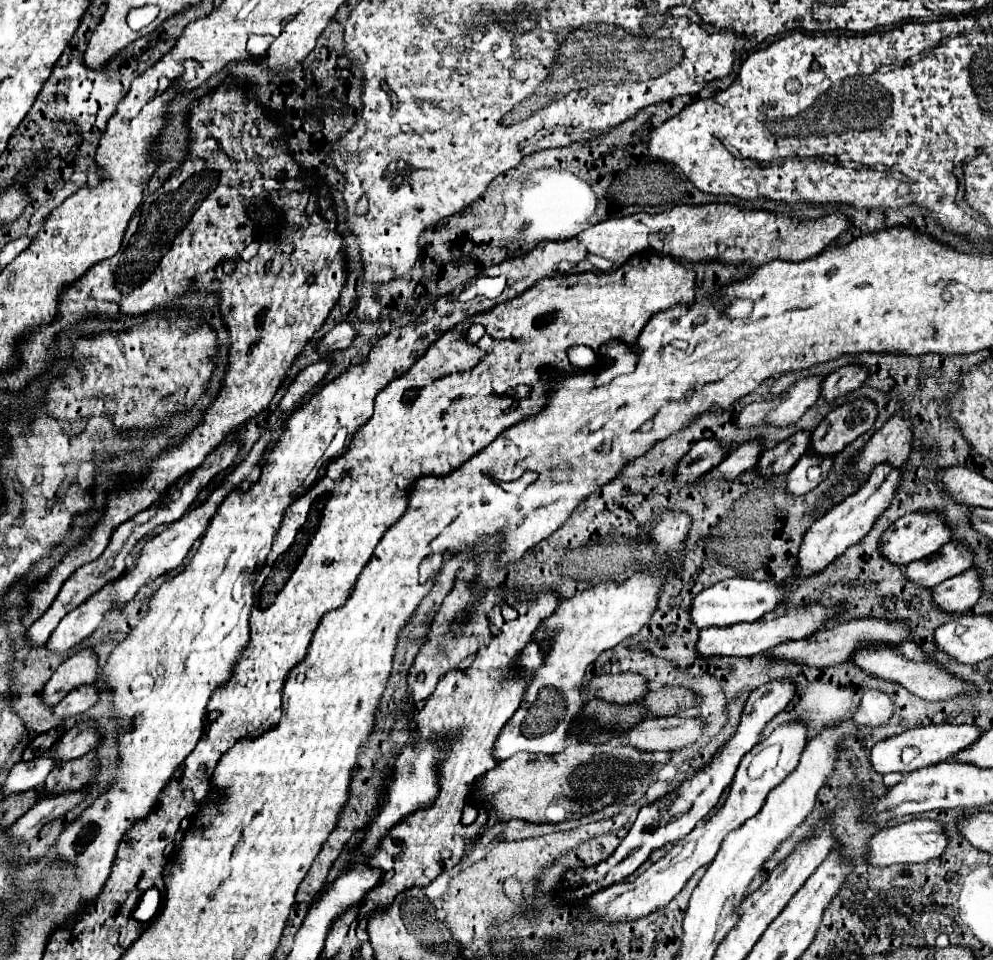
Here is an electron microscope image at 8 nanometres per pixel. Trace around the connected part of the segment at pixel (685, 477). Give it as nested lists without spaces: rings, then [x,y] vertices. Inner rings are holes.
[[[702,439],[698,441],[678,463],[676,479],[680,483],[698,481],[704,473],[712,471],[726,457],[726,449],[718,439]]]

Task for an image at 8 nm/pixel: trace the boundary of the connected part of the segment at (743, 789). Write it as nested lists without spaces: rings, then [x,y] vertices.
[[[790,721],[790,723],[780,725],[768,739],[758,743],[758,747],[752,747],[752,751],[748,751],[746,757],[742,757],[740,767],[736,771],[736,777],[730,785],[730,793],[726,797],[726,803],[716,811],[716,815],[712,819],[694,827],[694,831],[690,831],[690,835],[680,839],[660,861],[656,861],[652,867],[648,867],[636,881],[614,883],[610,887],[594,893],[590,897],[590,903],[588,903],[584,913],[586,915],[598,913],[608,921],[638,919],[638,917],[644,917],[650,911],[660,909],[666,903],[670,903],[672,897],[676,893],[680,893],[680,889],[694,875],[696,869],[714,861],[722,839],[732,829],[742,825],[746,819],[754,817],[762,809],[766,795],[774,787],[778,787],[798,767],[800,753],[804,751],[806,743],[808,743],[808,731],[806,731],[806,725],[802,721]]]

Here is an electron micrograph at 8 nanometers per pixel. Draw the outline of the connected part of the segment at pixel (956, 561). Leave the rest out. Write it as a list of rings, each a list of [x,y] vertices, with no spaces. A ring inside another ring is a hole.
[[[956,541],[944,543],[934,555],[908,563],[906,575],[912,583],[922,587],[936,587],[944,579],[950,579],[974,563],[974,549]]]

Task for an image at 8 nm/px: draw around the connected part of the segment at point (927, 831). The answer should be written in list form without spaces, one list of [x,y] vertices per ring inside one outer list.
[[[912,819],[908,823],[878,831],[870,841],[870,853],[868,863],[872,865],[894,865],[894,863],[928,863],[932,859],[938,859],[946,847],[948,837],[944,833],[944,827],[936,819]]]

